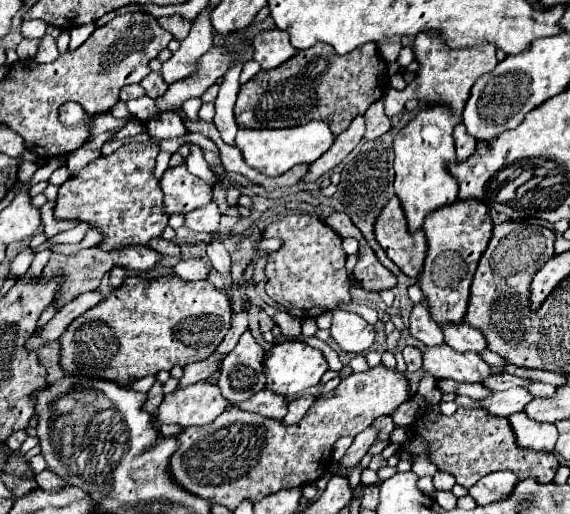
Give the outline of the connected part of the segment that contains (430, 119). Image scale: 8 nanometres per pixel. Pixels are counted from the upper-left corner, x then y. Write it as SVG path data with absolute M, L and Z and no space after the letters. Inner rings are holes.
M437 104L423 108L411 122L407 122L393 140L395 150L395 194L401 200L409 230L415 232L423 226L429 212L457 200L459 184L449 174L449 164L457 160L453 128L461 122L449 106Z

